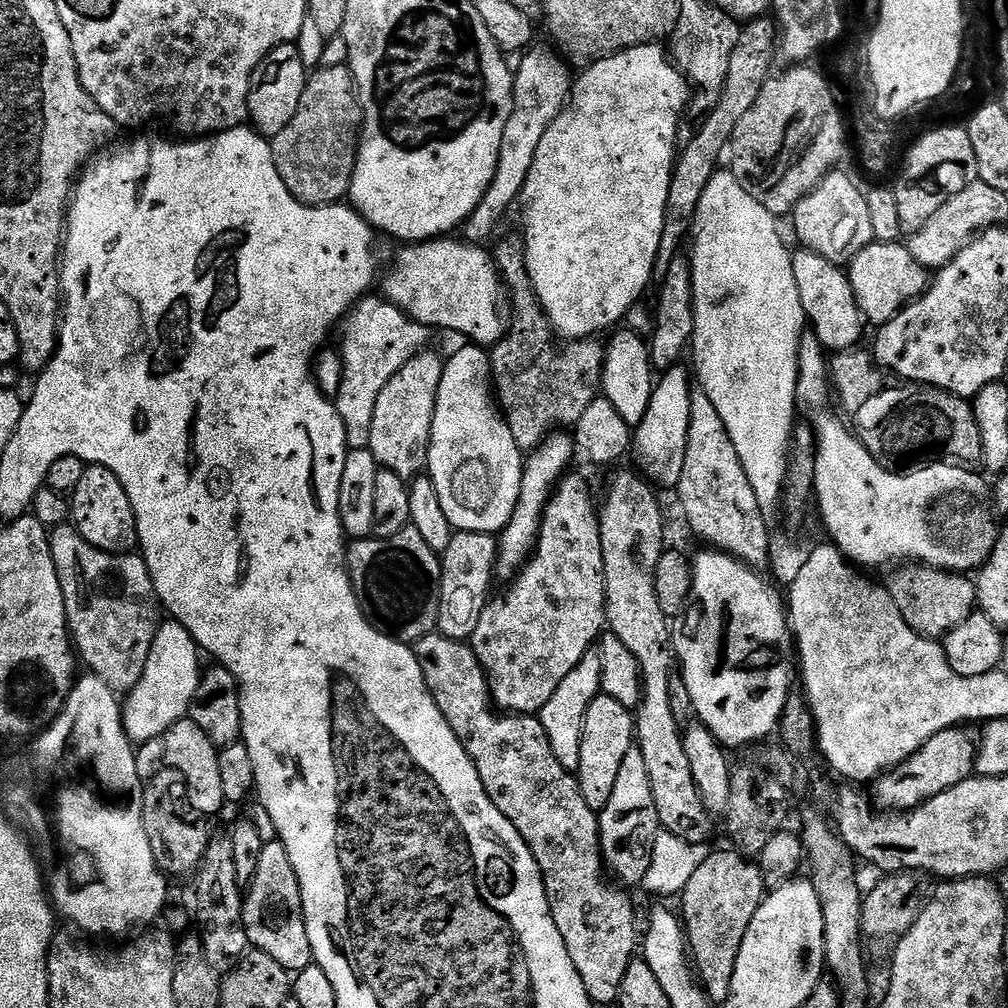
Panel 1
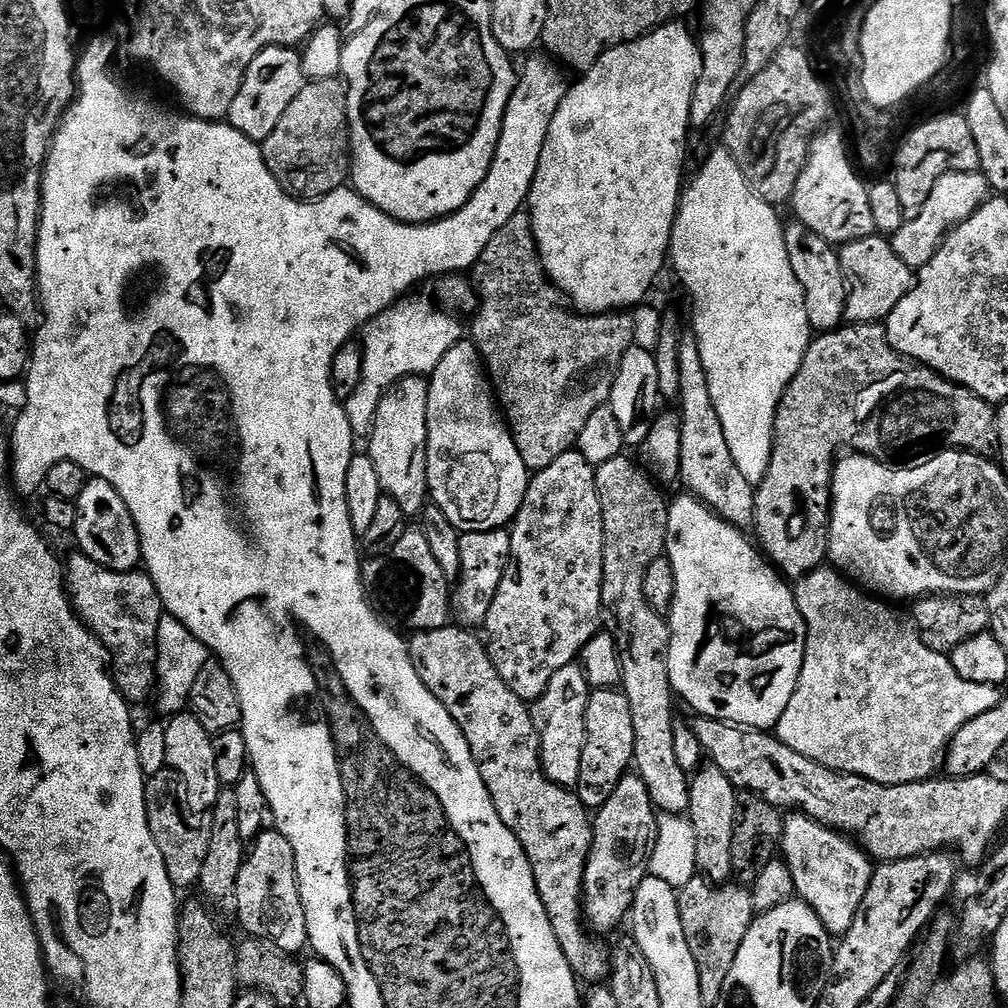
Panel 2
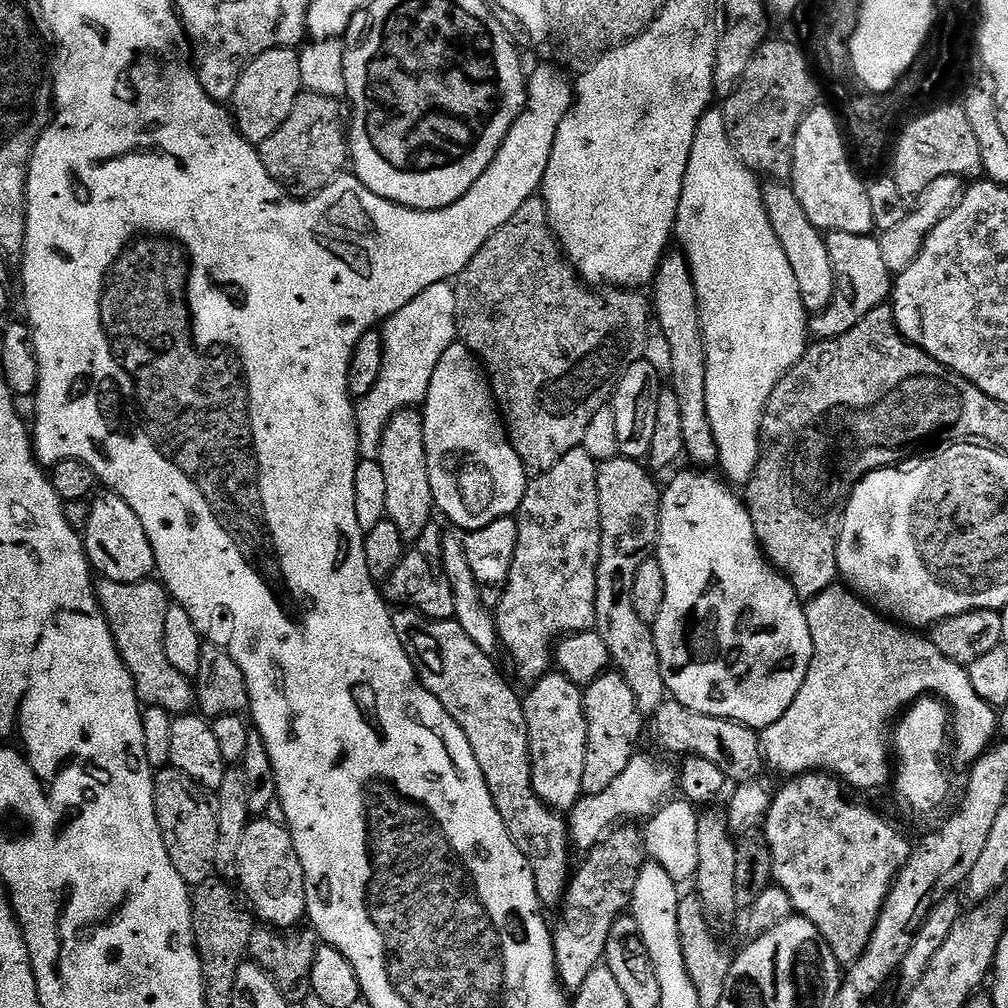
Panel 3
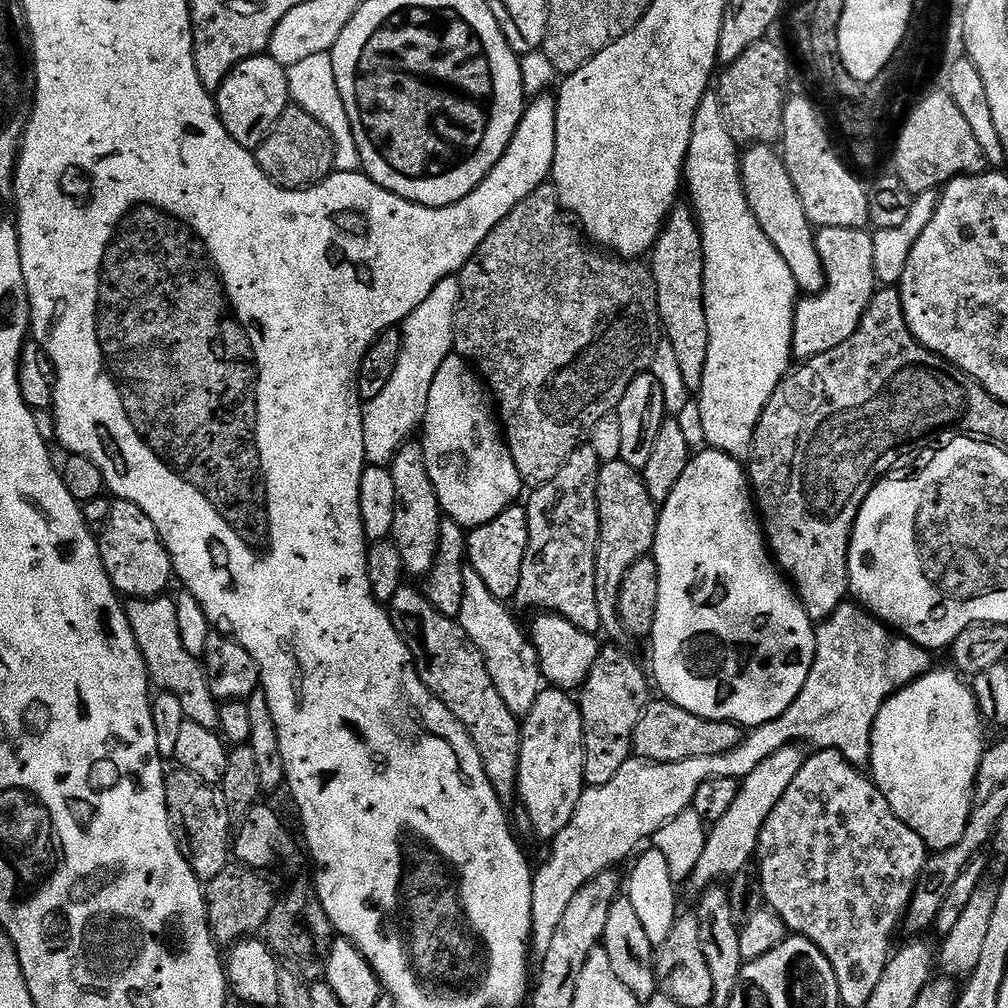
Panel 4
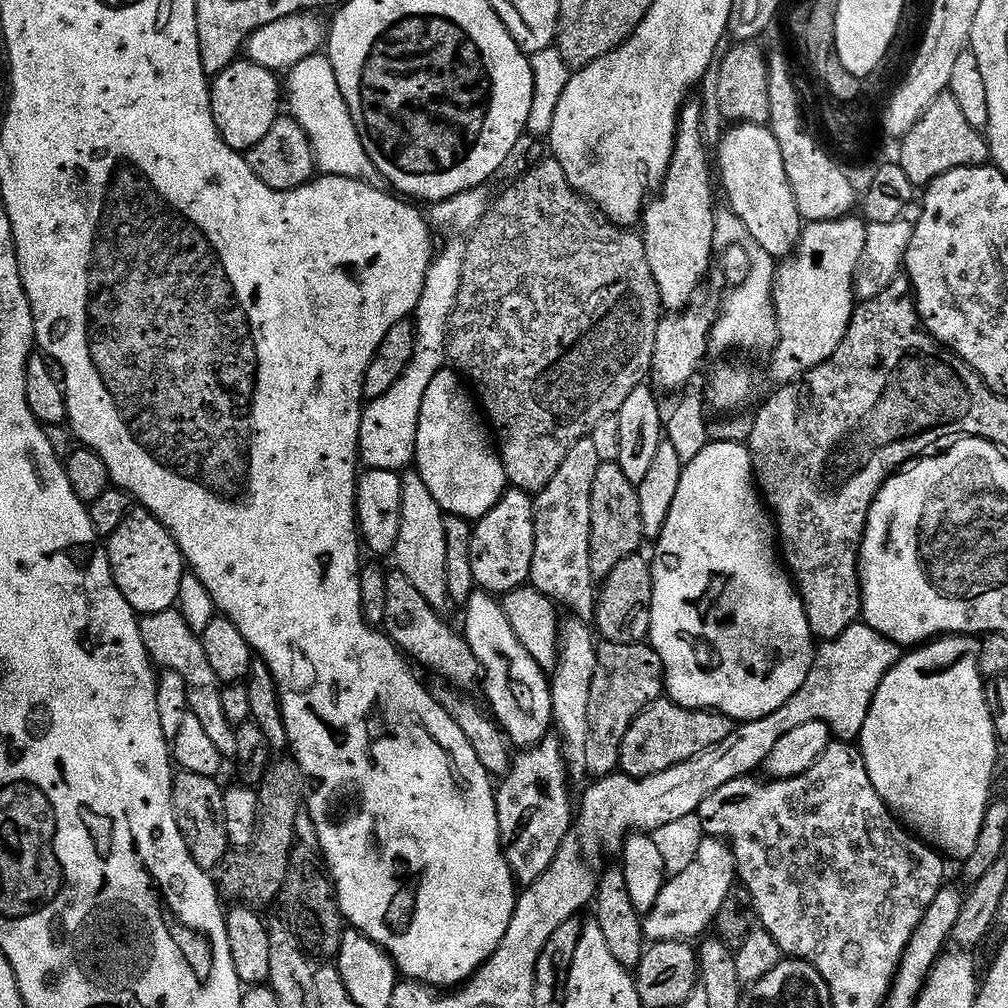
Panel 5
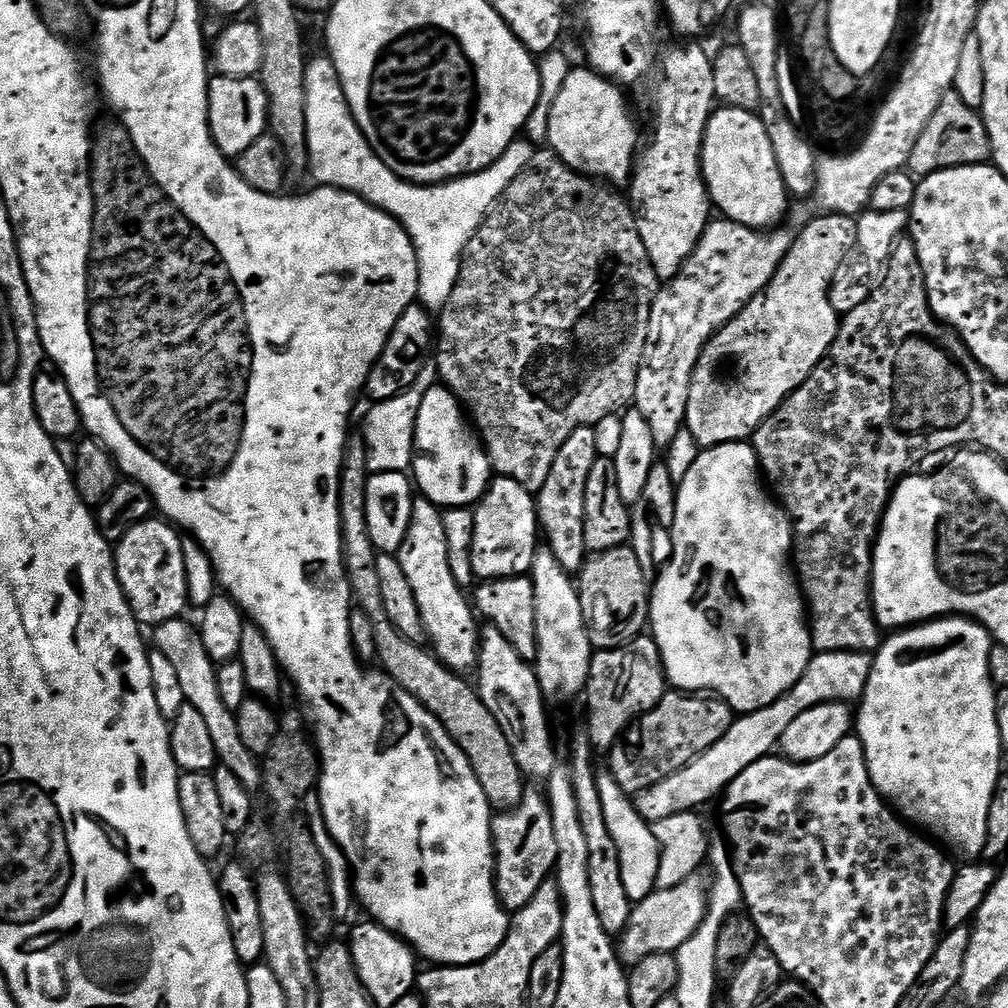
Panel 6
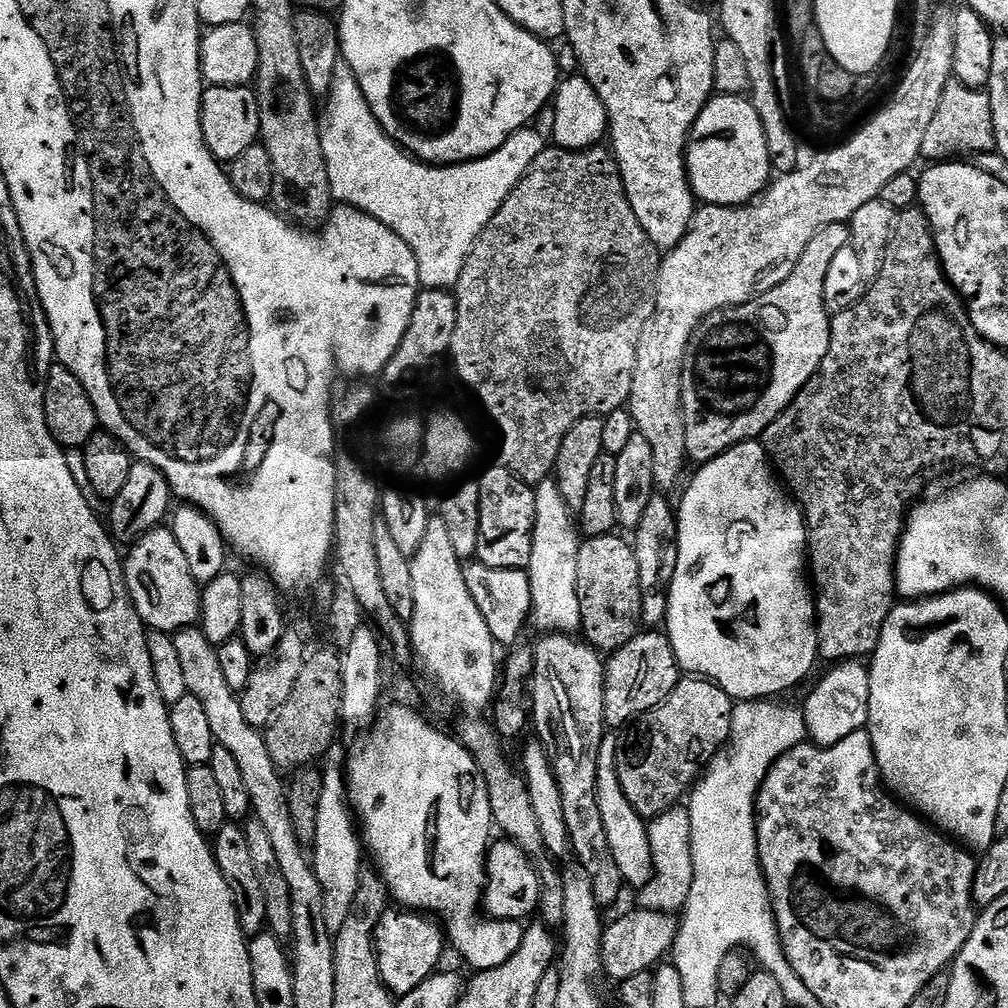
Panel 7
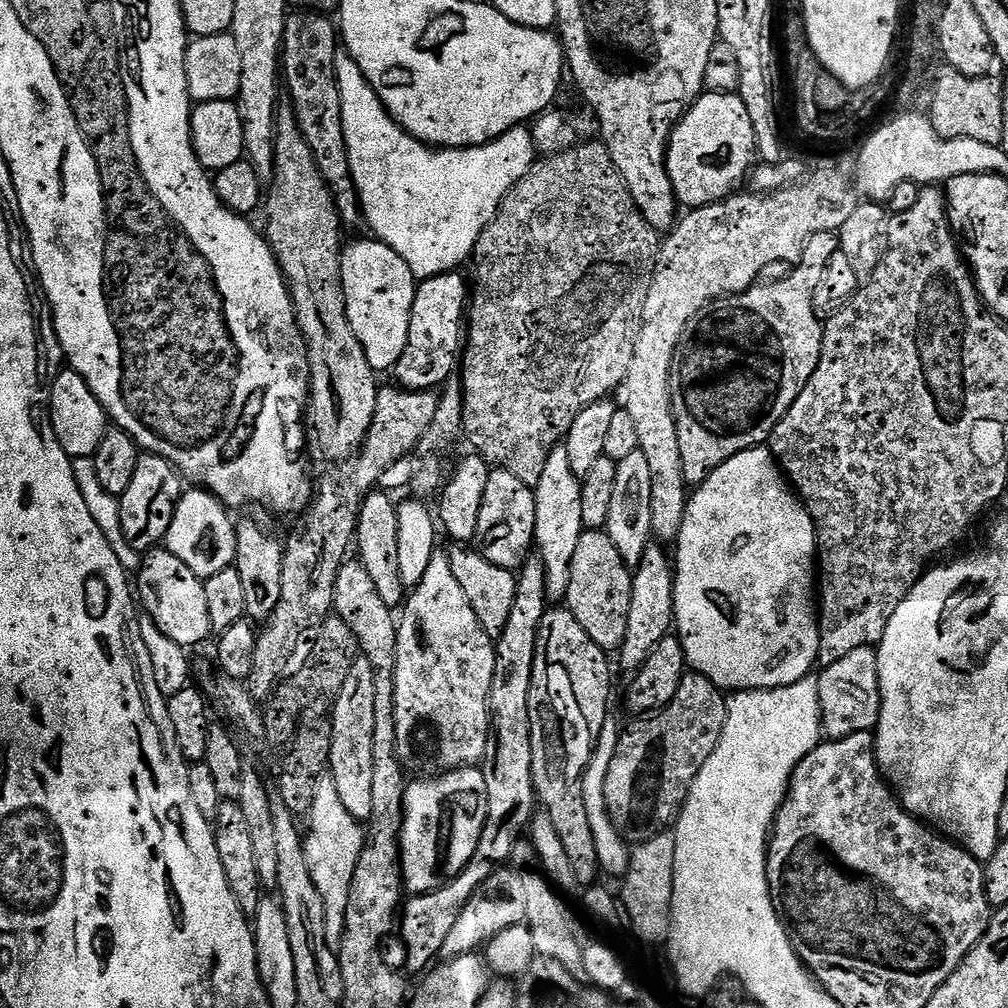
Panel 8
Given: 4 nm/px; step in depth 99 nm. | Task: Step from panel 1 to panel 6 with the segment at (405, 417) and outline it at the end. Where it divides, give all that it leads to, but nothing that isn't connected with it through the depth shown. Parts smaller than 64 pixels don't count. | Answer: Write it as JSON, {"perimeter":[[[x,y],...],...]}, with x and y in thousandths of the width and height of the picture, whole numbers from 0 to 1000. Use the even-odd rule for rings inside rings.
{"perimeter":[[[413,494],[409,497],[409,513],[403,530],[396,537],[395,555],[403,574],[414,595],[418,615],[424,634],[429,634],[428,642],[441,663],[453,669],[464,669],[474,659],[477,624],[472,624],[473,608],[462,592],[461,584],[450,577],[446,569],[446,554],[442,546],[442,522],[440,508],[426,496]]]}

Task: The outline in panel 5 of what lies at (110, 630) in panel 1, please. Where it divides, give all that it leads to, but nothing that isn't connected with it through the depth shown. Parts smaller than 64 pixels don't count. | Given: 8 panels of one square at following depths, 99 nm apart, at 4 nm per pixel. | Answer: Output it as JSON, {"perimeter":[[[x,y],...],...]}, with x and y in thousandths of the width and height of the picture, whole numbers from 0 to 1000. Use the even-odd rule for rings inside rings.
{"perimeter":[[[166,603],[164,607],[148,611],[140,610],[138,616],[141,637],[145,641],[147,650],[160,664],[163,662],[176,667],[188,679],[185,693],[189,709],[194,710],[196,716],[200,716],[208,736],[216,740],[216,744],[223,752],[233,751],[236,744],[234,723],[228,716],[224,716],[224,708],[220,704],[220,692],[218,691],[219,680],[214,674],[212,665],[208,665],[204,645],[195,627],[188,625],[188,621],[185,621],[185,613],[181,613],[181,609],[175,603]]]}

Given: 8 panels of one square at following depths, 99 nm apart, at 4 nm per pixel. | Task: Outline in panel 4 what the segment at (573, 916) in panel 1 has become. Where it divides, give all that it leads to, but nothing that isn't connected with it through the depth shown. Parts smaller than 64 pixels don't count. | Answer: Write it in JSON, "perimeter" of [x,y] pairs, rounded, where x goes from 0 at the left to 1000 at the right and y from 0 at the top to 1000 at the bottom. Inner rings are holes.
{"perimeter":[[[406,579],[399,580],[385,598],[384,604],[385,612],[390,617],[391,623],[405,638],[419,677],[439,696],[442,704],[446,704],[446,708],[450,708],[450,712],[454,712],[454,716],[460,721],[468,738],[474,744],[476,755],[482,764],[482,772],[491,784],[492,790],[498,796],[511,795],[513,793],[512,773],[514,772],[518,718],[513,710],[504,703],[502,696],[498,696],[498,688],[494,688],[494,685],[482,665],[482,657],[468,642],[464,630],[458,625],[456,619],[449,612],[438,610],[437,606],[431,605],[424,592],[415,583],[411,584]]]}

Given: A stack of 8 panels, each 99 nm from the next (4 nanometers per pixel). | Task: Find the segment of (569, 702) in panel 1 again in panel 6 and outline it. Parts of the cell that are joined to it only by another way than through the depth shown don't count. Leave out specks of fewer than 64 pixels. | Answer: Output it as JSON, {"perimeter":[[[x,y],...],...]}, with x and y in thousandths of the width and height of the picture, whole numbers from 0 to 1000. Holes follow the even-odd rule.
{"perimeter":[[[524,784],[509,802],[493,805],[488,811],[488,840],[492,889],[497,901],[510,907],[534,887],[552,860],[554,835],[550,831],[548,803],[543,793],[537,787],[535,790]]]}

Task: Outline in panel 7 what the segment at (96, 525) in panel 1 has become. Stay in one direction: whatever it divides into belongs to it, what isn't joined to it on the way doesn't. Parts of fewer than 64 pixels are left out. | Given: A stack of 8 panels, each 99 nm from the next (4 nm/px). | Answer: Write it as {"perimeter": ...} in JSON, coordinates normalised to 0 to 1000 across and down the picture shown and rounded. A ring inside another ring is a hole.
{"perimeter":[[[160,522],[148,526],[140,536],[126,545],[121,563],[127,591],[140,617],[150,626],[172,629],[197,616],[200,587],[170,523]]]}

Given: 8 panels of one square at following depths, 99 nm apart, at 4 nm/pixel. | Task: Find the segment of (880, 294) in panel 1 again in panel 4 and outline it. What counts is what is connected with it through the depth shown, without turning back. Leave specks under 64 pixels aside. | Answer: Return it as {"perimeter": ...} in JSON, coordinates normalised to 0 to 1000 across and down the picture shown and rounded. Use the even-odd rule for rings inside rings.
{"perimeter":[[[815,226],[810,230],[812,252],[819,272],[819,284],[811,294],[799,293],[790,303],[786,328],[786,352],[801,359],[812,351],[835,343],[851,327],[865,294],[871,289],[867,272],[866,231],[855,226]]]}

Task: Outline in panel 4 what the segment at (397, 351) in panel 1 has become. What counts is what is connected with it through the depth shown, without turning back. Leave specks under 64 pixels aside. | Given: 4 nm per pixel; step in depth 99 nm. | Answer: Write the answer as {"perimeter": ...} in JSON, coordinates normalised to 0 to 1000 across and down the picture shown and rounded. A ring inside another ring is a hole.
{"perimeter":[[[444,274],[441,278],[437,278],[431,288],[427,288],[427,296],[423,296],[419,304],[415,304],[401,316],[395,363],[391,363],[391,371],[387,379],[383,379],[383,387],[379,387],[375,395],[364,398],[359,405],[361,454],[366,461],[388,461],[398,442],[406,439],[412,434],[409,432],[412,429],[414,432],[415,426],[420,422],[431,371],[435,371],[435,363],[438,363],[438,359],[442,359],[442,355],[450,349],[450,315],[455,302],[455,277]]]}

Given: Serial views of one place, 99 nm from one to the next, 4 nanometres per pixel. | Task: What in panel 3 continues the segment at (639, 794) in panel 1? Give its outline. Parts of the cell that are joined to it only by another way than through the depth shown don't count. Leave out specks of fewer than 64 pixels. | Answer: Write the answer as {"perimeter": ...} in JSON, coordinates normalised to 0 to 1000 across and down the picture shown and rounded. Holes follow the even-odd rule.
{"perimeter":[[[631,819],[608,822],[578,853],[579,857],[564,874],[556,899],[558,907],[550,919],[548,932],[553,971],[557,979],[567,986],[596,957],[606,920],[612,911],[624,904],[629,875],[633,875],[633,867],[641,856],[636,822]]]}

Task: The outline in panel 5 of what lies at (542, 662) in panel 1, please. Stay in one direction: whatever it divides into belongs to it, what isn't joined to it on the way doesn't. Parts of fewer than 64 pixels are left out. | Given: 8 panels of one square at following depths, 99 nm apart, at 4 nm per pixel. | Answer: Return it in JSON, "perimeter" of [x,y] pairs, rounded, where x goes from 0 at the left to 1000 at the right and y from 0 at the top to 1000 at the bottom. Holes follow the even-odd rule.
{"perimeter":[[[586,435],[571,437],[554,462],[554,470],[546,474],[546,478],[535,488],[530,496],[530,554],[526,562],[524,574],[527,582],[533,583],[538,589],[542,589],[557,604],[564,603],[570,614],[580,617],[586,616],[591,610],[591,592],[593,590],[593,576],[587,572],[585,565],[585,490],[589,470],[593,470],[593,462],[596,460],[593,454],[593,445],[590,444]]]}

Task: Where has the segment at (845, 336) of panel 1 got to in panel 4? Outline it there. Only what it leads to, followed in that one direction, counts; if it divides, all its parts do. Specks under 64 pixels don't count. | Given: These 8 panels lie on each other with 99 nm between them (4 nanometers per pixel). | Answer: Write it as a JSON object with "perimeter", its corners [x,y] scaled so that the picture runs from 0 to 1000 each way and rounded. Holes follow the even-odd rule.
{"perimeter":[[[760,143],[743,146],[734,160],[734,176],[740,188],[740,200],[744,200],[744,208],[748,216],[752,216],[752,224],[756,224],[760,236],[768,240],[772,252],[780,256],[780,264],[784,264],[784,272],[788,272],[791,287],[811,294],[819,284],[819,272],[812,252],[810,230],[800,216],[800,208],[796,208],[796,196],[792,196],[792,188],[788,188],[788,181],[784,181],[777,154]]]}

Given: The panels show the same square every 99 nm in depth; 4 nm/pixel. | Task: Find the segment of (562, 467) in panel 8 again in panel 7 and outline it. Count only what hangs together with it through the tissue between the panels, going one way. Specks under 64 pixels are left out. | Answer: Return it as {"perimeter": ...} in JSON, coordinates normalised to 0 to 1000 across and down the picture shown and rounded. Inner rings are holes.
{"perimeter":[[[548,474],[531,481],[532,517],[528,549],[522,566],[528,590],[527,614],[533,615],[541,628],[567,629],[575,623],[577,613],[577,605],[573,601],[573,546],[577,536],[573,531],[568,505],[567,508],[563,505],[555,482]]]}

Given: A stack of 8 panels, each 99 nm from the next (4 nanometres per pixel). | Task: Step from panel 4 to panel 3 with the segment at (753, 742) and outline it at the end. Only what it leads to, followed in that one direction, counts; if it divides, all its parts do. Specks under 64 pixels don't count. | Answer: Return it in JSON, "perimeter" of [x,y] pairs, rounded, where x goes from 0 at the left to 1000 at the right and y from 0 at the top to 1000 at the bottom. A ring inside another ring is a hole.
{"perimeter":[[[837,581],[823,582],[805,592],[798,608],[804,621],[804,633],[808,633],[808,653],[804,653],[800,677],[796,677],[792,692],[784,696],[784,704],[753,727],[758,757],[763,763],[782,766],[783,771],[813,764],[832,772],[842,783],[873,782],[880,774],[882,777],[887,766],[883,757],[883,719],[914,692],[929,691],[940,699],[948,750],[957,760],[967,758],[968,751],[980,745],[989,733],[989,703],[966,688],[959,662],[937,652],[920,630],[910,629],[878,613]],[[638,748],[628,750],[625,760],[617,764],[617,769],[602,784],[597,784],[597,788],[576,790],[563,807],[566,840],[570,844],[572,841],[575,847],[582,847],[616,815],[638,814],[668,789],[672,778],[673,770],[668,763],[666,766],[661,759]]]}

